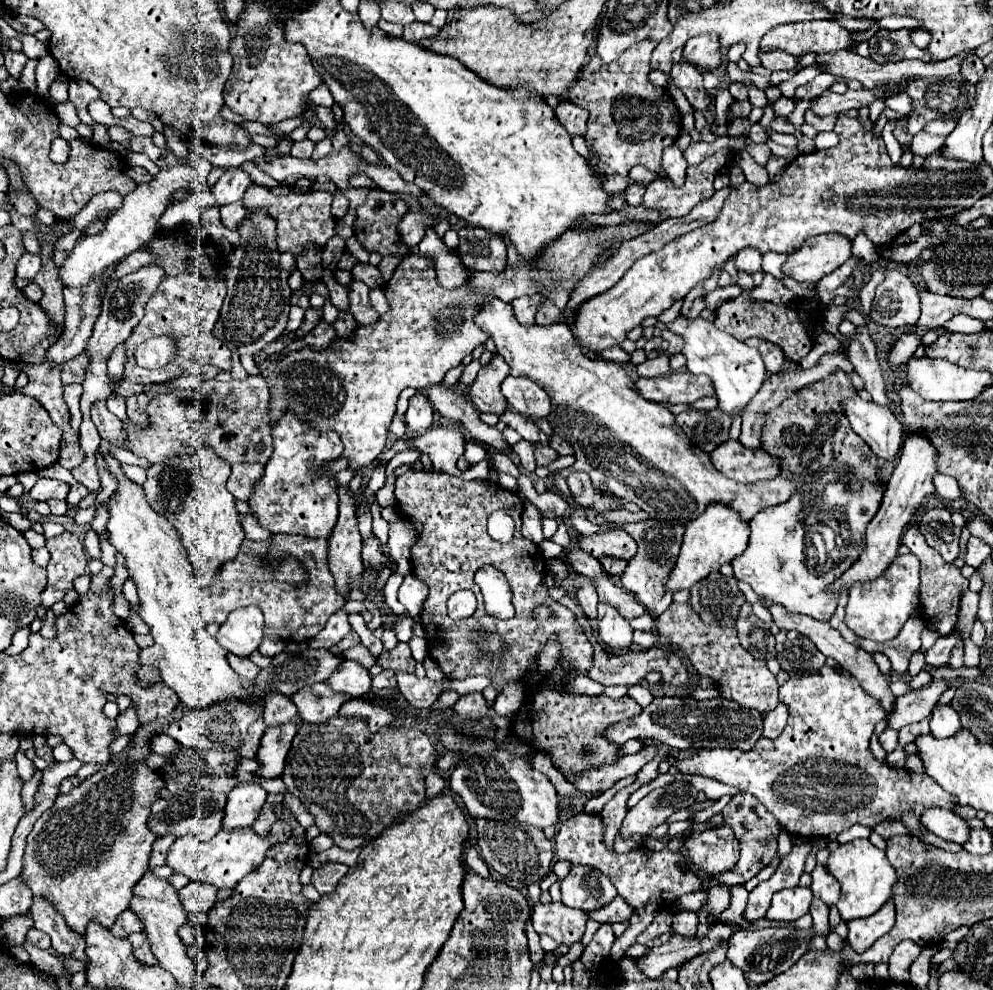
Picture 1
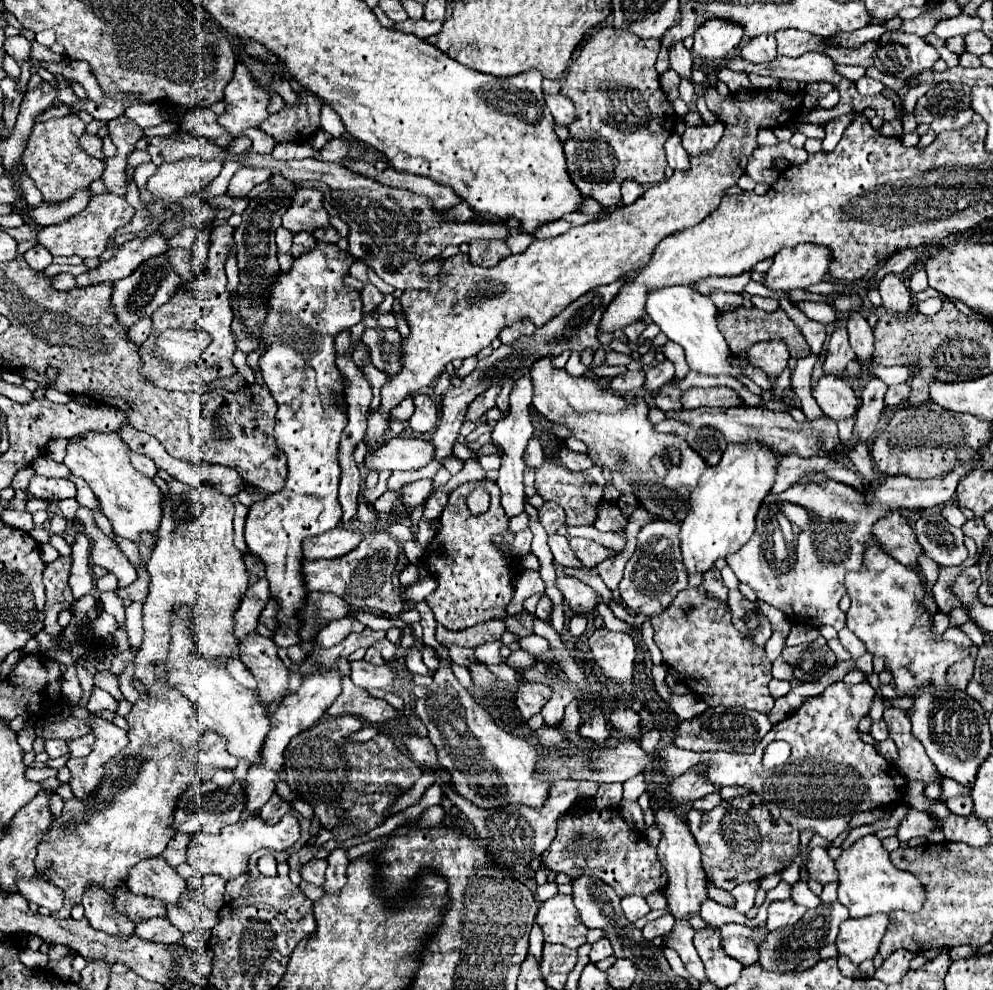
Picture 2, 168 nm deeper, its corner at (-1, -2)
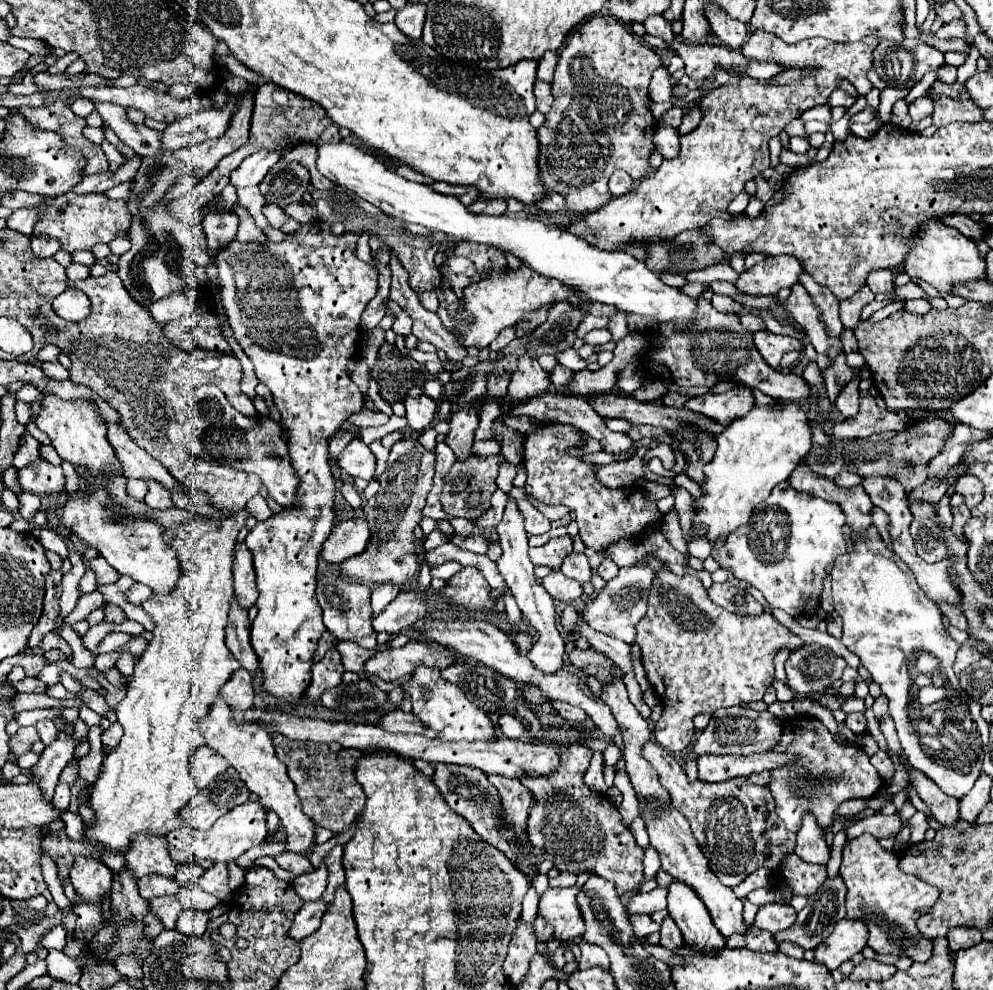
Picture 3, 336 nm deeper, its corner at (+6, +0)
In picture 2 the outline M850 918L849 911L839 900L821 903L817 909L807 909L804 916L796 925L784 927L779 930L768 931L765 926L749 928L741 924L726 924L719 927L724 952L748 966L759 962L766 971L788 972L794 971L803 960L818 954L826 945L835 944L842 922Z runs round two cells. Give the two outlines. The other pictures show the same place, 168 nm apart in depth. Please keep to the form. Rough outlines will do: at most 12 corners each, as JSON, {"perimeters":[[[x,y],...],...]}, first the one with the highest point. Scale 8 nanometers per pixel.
{"perimeters":[[[839,900],[807,909],[759,945],[766,971],[794,971],[835,944],[850,918]],[[765,926],[719,927],[724,952],[745,966],[758,962]]]}

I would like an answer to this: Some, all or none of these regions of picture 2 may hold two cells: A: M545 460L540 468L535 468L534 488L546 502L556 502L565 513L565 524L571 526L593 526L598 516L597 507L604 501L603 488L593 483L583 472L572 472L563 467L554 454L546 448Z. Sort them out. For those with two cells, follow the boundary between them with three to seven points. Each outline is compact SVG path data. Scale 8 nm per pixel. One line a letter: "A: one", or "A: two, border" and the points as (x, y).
A: one

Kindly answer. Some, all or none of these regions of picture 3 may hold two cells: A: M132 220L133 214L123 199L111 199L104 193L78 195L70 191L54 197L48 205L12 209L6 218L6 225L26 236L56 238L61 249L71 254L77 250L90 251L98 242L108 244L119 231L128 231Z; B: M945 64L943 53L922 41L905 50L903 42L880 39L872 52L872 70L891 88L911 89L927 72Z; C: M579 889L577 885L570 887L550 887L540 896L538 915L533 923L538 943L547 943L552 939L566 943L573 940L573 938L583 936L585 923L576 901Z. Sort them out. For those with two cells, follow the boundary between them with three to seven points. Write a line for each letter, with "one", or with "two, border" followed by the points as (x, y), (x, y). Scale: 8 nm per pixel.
A: two, border (40, 206), (39, 217), (32, 228), (33, 234)
B: one
C: two, border (537, 915), (551, 927), (554, 938)

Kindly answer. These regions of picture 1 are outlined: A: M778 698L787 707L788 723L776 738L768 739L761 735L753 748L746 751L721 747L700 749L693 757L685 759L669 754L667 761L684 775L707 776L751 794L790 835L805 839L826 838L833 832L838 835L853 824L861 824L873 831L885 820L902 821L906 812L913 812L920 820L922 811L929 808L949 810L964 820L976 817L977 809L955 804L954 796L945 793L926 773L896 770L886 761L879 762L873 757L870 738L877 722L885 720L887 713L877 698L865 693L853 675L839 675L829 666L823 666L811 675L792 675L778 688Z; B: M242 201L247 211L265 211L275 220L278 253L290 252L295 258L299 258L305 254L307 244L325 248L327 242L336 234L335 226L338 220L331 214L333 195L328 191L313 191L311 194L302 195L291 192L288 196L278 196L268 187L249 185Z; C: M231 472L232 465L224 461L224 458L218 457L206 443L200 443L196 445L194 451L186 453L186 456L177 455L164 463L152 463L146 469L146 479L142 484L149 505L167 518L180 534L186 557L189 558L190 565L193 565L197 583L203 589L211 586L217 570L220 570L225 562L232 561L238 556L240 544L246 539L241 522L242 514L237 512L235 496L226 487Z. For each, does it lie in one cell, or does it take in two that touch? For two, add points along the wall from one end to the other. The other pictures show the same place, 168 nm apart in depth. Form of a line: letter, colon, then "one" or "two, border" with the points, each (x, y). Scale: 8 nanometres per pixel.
A: one
B: one
C: one

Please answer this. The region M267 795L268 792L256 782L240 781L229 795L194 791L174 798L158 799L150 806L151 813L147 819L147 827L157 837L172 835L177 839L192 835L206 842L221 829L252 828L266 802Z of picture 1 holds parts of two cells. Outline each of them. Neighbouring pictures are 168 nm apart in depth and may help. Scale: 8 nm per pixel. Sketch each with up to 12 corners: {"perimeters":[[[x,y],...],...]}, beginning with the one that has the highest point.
{"perimeters":[[[240,781],[227,795],[222,829],[252,828],[268,792]],[[197,791],[158,799],[147,827],[157,837],[211,840],[226,794]]]}

